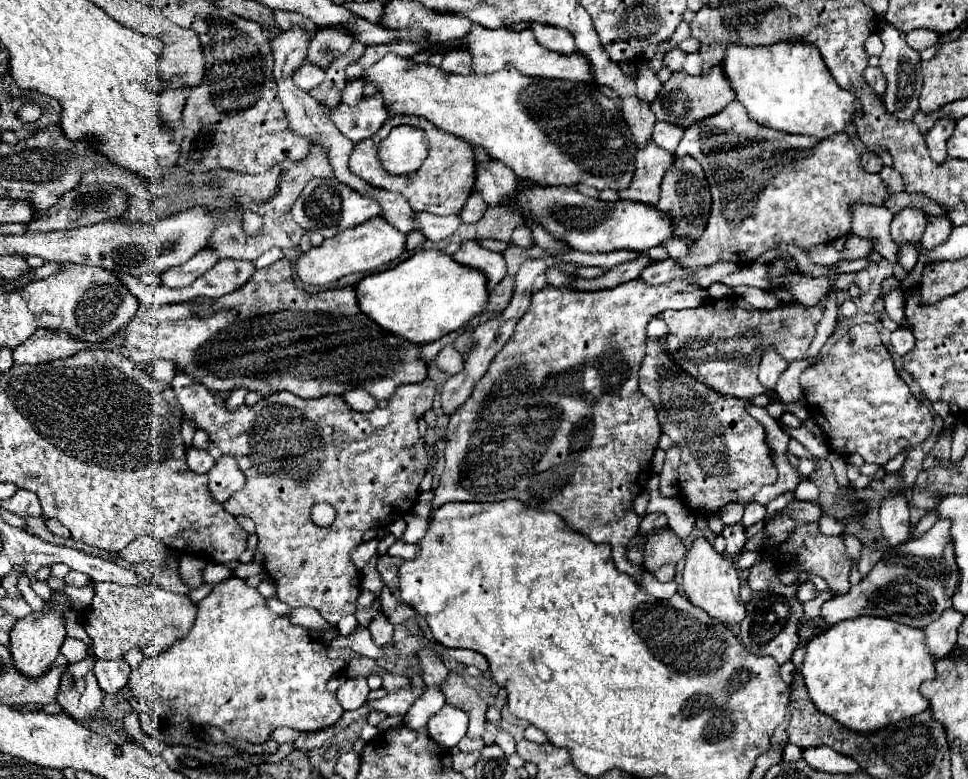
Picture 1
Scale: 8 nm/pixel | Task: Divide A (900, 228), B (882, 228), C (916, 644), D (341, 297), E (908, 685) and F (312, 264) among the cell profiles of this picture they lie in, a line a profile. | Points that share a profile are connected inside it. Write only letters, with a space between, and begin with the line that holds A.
A
B
C E
D
F

